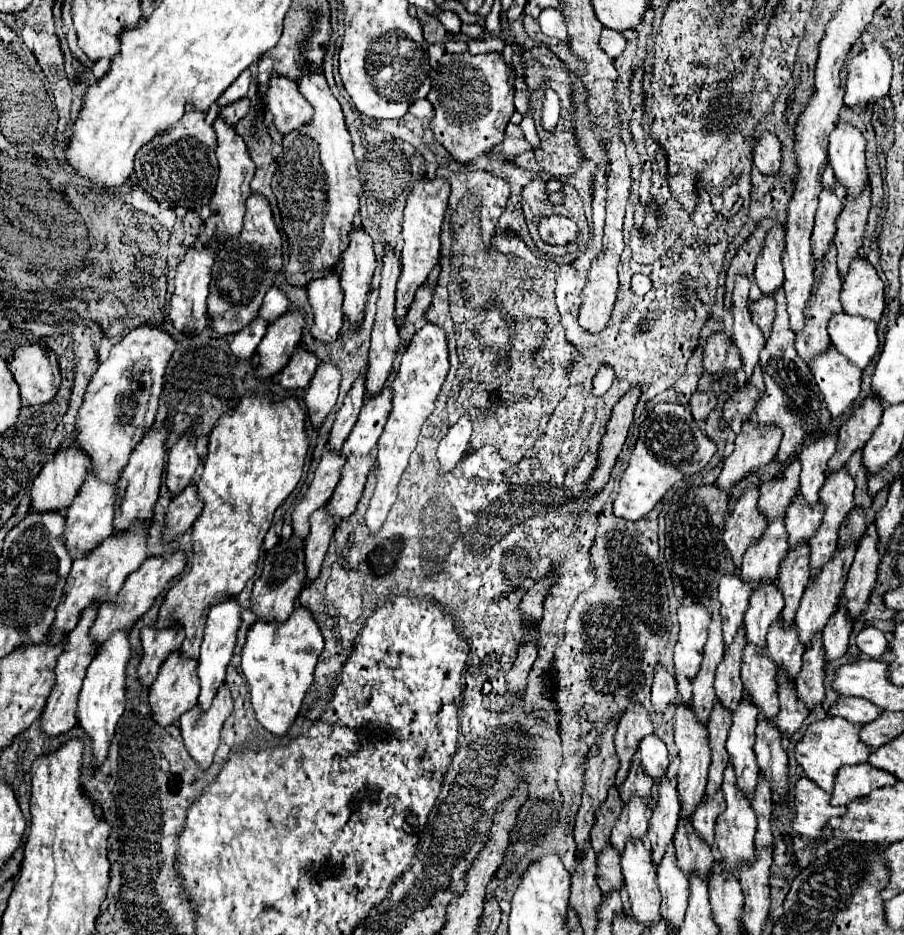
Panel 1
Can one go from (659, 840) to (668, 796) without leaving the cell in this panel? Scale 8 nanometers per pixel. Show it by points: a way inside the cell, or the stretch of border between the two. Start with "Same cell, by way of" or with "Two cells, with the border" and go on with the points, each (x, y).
Same cell, by way of (659, 819)

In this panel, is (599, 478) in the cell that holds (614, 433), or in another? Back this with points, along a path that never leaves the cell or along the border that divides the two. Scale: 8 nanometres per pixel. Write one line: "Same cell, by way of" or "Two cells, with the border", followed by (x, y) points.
Same cell, by way of (608, 456)

